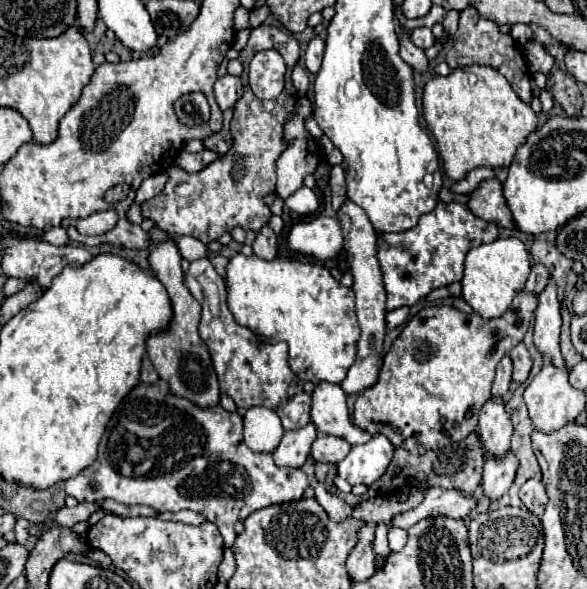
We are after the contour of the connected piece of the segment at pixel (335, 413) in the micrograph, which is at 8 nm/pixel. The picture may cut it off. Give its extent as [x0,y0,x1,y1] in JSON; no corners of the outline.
[311,382,371,446]

